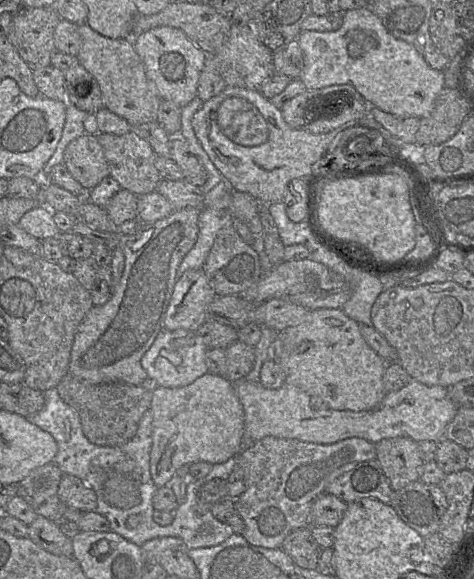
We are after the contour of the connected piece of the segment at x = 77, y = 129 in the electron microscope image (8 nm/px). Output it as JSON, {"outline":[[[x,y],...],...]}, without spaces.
{"outline":[[[66,103],[66,118],[62,137],[54,154],[48,160],[42,171],[42,181],[48,181],[48,176],[54,166],[63,163],[64,152],[68,144],[85,133],[84,120],[89,113],[77,108],[72,103]]]}

